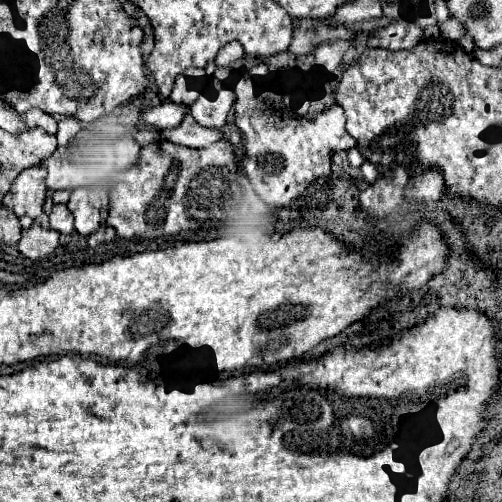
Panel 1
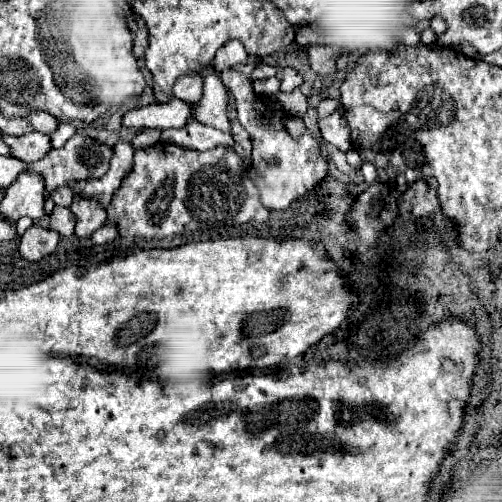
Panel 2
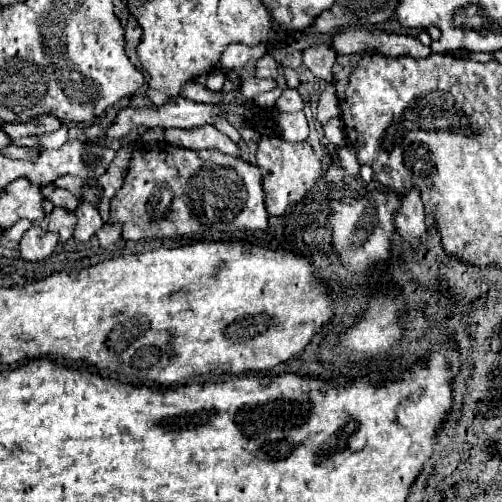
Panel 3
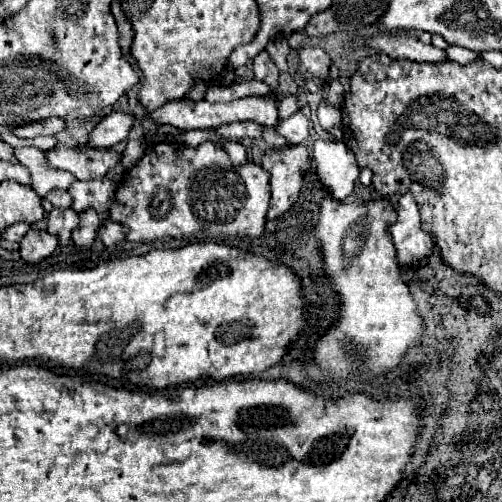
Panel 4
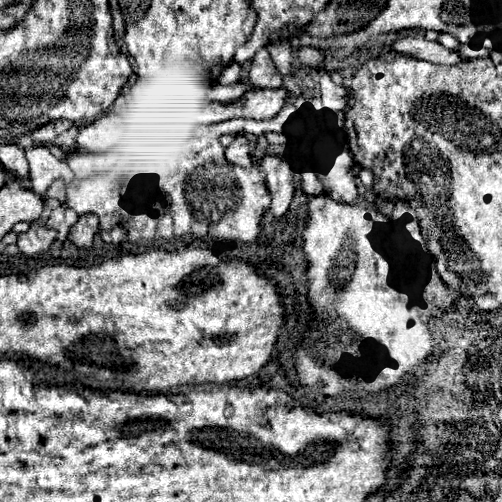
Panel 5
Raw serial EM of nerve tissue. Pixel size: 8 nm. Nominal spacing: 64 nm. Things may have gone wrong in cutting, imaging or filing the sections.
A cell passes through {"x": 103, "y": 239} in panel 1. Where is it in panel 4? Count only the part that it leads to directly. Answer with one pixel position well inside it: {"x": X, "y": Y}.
{"x": 111, "y": 233}

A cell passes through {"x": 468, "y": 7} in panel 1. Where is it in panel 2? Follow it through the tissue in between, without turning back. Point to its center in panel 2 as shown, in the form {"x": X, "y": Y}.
{"x": 494, "y": 6}

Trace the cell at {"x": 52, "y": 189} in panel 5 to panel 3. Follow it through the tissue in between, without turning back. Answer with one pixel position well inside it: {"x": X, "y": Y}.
{"x": 61, "y": 198}

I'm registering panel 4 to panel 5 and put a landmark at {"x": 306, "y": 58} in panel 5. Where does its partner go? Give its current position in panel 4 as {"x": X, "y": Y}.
{"x": 302, "y": 57}

